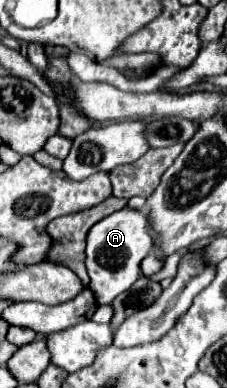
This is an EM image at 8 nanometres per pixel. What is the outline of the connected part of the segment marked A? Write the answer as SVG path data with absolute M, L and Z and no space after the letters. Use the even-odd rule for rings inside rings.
M130 207L118 209L118 213L110 213L108 217L100 219L90 229L88 239L86 239L86 269L88 269L88 275L90 275L88 287L92 289L92 293L94 293L94 297L100 305L112 303L114 297L128 291L128 287L140 277L140 261L148 255L150 249L152 249L152 237L148 233L148 217L138 209L130 209Z

